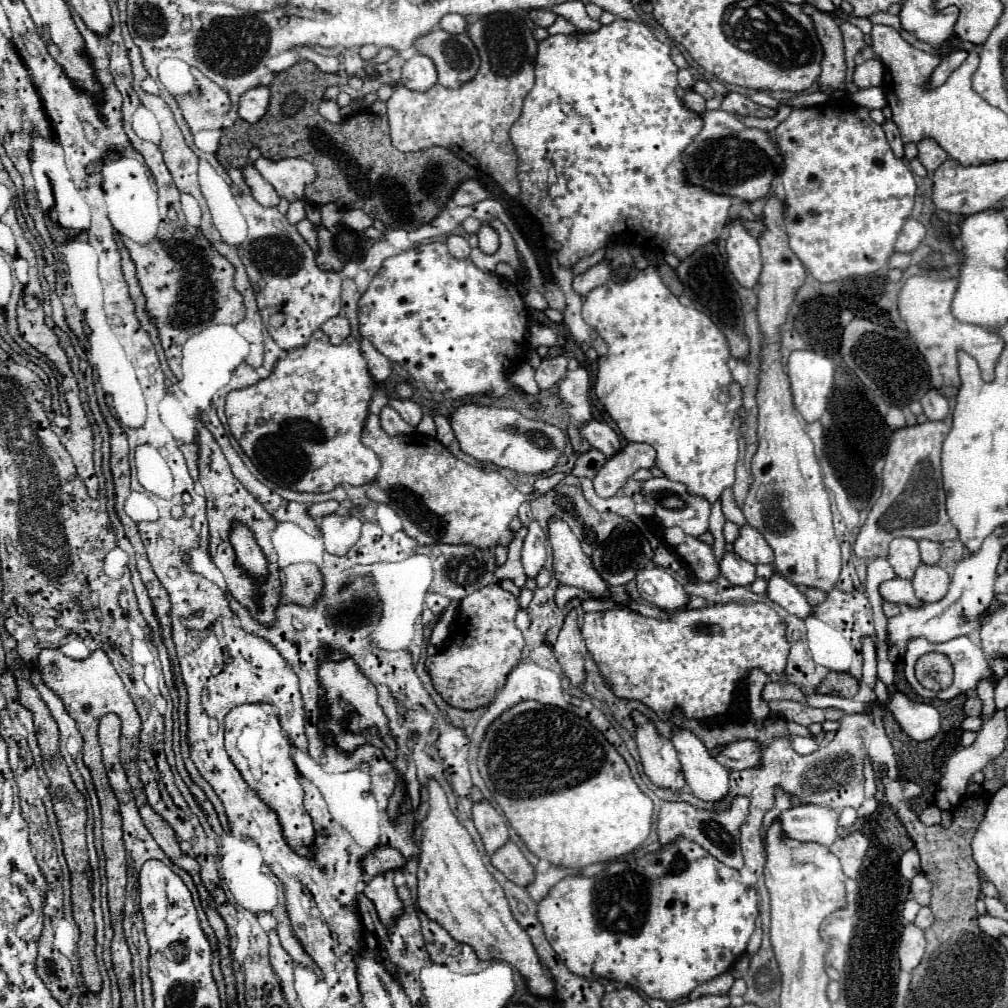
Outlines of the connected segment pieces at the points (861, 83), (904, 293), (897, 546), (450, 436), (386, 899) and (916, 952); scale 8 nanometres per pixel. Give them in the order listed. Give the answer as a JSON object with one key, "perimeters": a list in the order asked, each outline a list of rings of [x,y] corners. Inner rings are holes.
{"perimeters":[[[[876,58],[858,64],[856,70],[854,70],[854,84],[856,84],[858,88],[880,86],[882,80],[884,80],[884,66],[882,66],[882,62],[876,60]]],[[[912,276],[906,280],[898,294],[898,312],[900,318],[906,322],[906,328],[918,346],[920,354],[928,362],[930,370],[930,390],[926,396],[922,396],[920,404],[924,408],[924,414],[928,420],[944,420],[946,414],[950,412],[948,400],[942,396],[940,388],[944,386],[958,386],[958,350],[966,350],[976,362],[982,372],[984,382],[994,380],[994,366],[1002,354],[1002,338],[994,334],[992,330],[986,330],[984,326],[974,326],[966,322],[958,322],[952,316],[950,302],[956,294],[958,288],[958,278],[930,278],[930,276]]],[[[896,538],[890,542],[890,554],[888,562],[894,568],[898,578],[910,580],[914,576],[914,570],[920,566],[920,552],[918,542],[912,538]]],[[[434,414],[434,422],[436,422],[436,428],[438,428],[436,438],[438,438],[444,446],[450,446],[450,442],[454,440],[454,432],[452,432],[452,426],[450,426],[448,418],[442,416],[442,414]]],[[[392,870],[370,878],[366,882],[364,894],[376,906],[376,912],[384,926],[390,926],[394,922],[394,918],[402,912],[402,902],[398,900],[398,894],[394,888],[394,872]]],[[[908,924],[900,936],[900,946],[898,946],[898,958],[900,958],[900,968],[904,972],[912,972],[918,962],[922,960],[926,948],[924,932],[916,928],[914,924]]]]}

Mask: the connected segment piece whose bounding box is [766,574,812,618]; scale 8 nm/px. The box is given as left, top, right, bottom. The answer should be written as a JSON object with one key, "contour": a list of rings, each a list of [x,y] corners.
{"contour":[[[774,574],[770,580],[768,580],[768,590],[766,590],[766,596],[782,606],[788,614],[794,614],[798,618],[806,618],[812,614],[812,606],[806,602],[806,596],[798,590],[796,584],[788,582],[784,576],[780,574]]]}

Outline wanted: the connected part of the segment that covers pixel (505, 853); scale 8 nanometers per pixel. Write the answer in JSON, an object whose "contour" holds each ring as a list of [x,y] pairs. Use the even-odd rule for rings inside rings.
{"contour":[[[506,842],[492,854],[492,866],[498,868],[506,878],[510,878],[510,882],[518,886],[526,886],[534,880],[534,868],[514,842]]]}

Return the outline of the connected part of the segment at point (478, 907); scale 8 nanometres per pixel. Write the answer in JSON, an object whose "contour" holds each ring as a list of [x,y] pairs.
{"contour":[[[428,780],[424,786],[424,802],[428,804],[428,816],[420,820],[420,828],[424,828],[418,862],[420,912],[438,922],[456,942],[472,946],[478,958],[502,960],[518,968],[530,994],[542,1000],[550,998],[550,994],[554,994],[554,982],[550,982],[546,966],[538,962],[538,954],[534,954],[534,946],[526,930],[514,922],[502,886],[486,870],[472,836],[452,814],[446,794],[436,780]]]}

